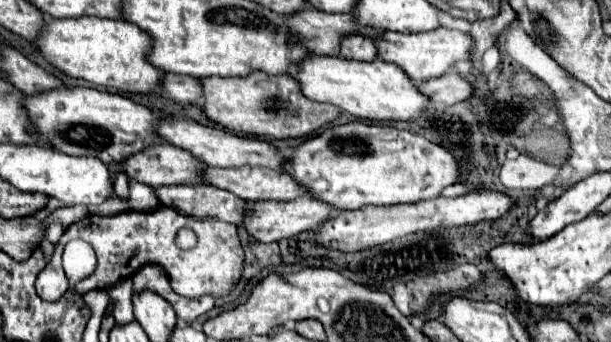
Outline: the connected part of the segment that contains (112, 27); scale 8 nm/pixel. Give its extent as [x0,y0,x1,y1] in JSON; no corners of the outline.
[35,19,165,93]

